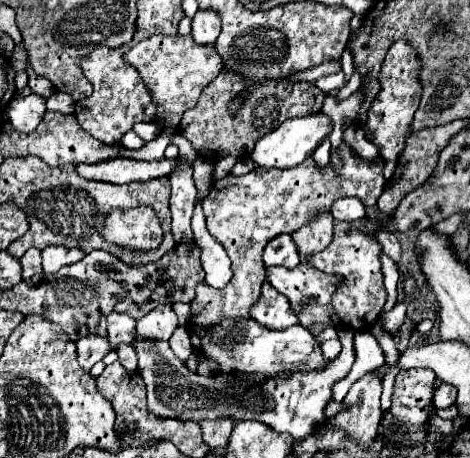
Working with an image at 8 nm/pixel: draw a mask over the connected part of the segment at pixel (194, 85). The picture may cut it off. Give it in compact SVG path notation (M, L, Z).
M153 36L139 44L135 44L127 54L125 60L139 70L153 102L157 104L155 124L165 126L179 126L183 112L197 104L201 90L217 78L221 70L217 70L217 50L215 46L199 46L193 42L191 36Z

